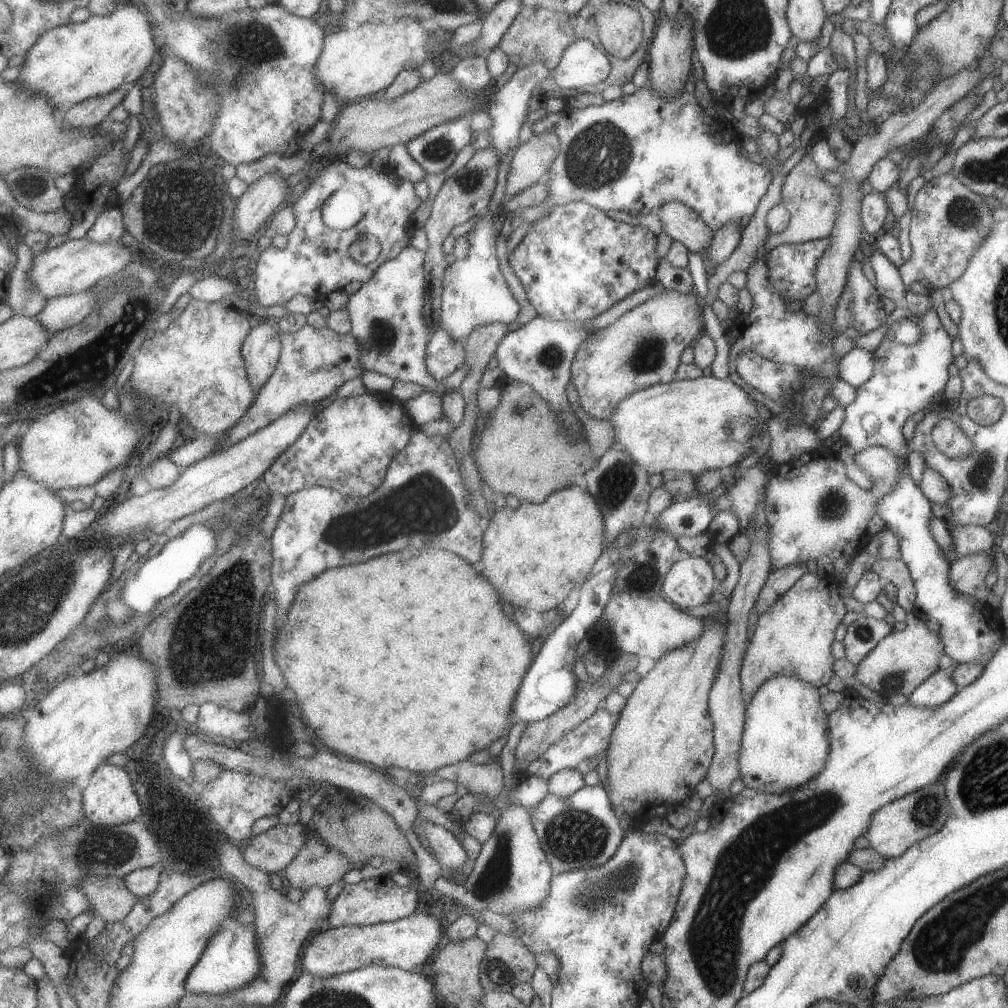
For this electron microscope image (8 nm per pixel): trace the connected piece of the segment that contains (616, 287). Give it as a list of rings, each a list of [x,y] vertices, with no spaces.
[[[552,201],[548,202],[553,206],[551,213],[533,224],[533,228],[520,244],[520,247],[511,254],[510,264],[513,266],[517,277],[521,280],[527,291],[527,297],[533,304],[539,316],[554,319],[555,321],[588,321],[594,319],[611,309],[614,305],[646,286],[655,285],[659,280],[657,277],[657,266],[659,259],[656,254],[657,236],[647,228],[630,226],[608,218],[607,213],[594,205],[583,201],[573,201],[566,205],[558,205]]]

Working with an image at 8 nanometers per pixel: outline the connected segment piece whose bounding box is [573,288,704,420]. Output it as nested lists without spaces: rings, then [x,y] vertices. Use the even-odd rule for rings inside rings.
[[[666,288],[665,290],[662,295],[654,296],[644,304],[636,306],[634,310],[620,316],[608,328],[594,332],[589,336],[588,344],[580,348],[580,356],[576,356],[576,364],[574,364],[573,384],[578,391],[580,407],[590,419],[608,419],[626,396],[659,383],[676,380],[682,353],[704,330],[703,303],[700,303],[699,297],[694,295],[696,290],[689,294],[681,294]]]

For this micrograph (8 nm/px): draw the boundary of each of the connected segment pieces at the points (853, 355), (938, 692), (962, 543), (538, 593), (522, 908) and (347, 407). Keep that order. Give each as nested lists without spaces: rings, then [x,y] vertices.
[[[854,347],[838,363],[839,378],[854,388],[859,388],[873,376],[875,354],[866,347]]]
[[[938,670],[908,697],[912,707],[937,708],[948,703],[960,690],[953,684],[950,670]]]
[[[955,525],[948,528],[952,534],[953,544],[960,557],[976,554],[995,553],[996,546],[992,531],[982,525]]]
[[[578,486],[567,487],[552,494],[543,504],[524,503],[517,509],[503,508],[496,512],[487,526],[484,544],[484,576],[504,601],[534,609],[538,614],[558,610],[568,600],[576,584],[584,582],[604,552],[603,517],[596,500]]]
[[[514,804],[503,812],[495,835],[483,844],[483,851],[476,862],[475,872],[466,884],[455,884],[442,875],[435,884],[435,892],[449,903],[467,906],[477,915],[492,911],[510,921],[540,909],[552,895],[555,871],[546,850],[543,850],[533,816],[522,805]]]
[[[370,393],[352,398],[337,398],[323,412],[318,412],[306,433],[268,470],[265,481],[274,495],[291,495],[313,487],[329,487],[352,499],[371,496],[388,477],[391,465],[406,451],[415,438],[418,425],[407,406],[391,393]]]

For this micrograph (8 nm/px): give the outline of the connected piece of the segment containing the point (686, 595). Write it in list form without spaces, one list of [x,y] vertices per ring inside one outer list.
[[[698,556],[677,561],[667,573],[663,593],[682,610],[702,606],[715,594],[718,584],[712,567],[712,563]]]

